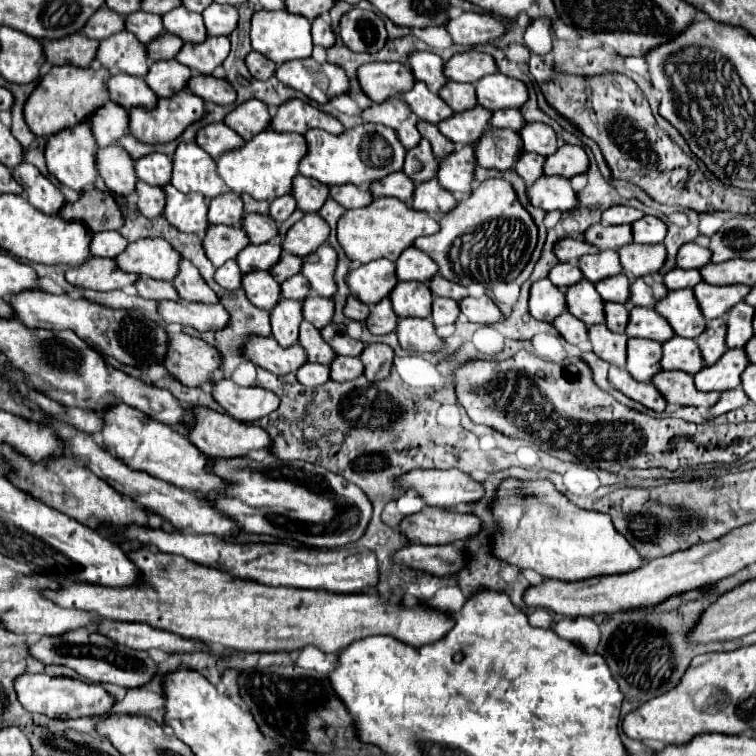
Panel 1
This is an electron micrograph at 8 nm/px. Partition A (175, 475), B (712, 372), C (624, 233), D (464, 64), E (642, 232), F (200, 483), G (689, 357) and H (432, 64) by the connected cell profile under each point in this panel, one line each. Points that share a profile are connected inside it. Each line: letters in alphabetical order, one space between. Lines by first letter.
A F
B
C
D
E
G
H

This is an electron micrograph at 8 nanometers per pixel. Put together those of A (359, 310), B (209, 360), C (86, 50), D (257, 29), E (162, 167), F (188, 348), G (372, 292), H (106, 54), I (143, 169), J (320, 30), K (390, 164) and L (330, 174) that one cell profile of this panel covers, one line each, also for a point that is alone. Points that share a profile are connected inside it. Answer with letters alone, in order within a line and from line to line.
A
B F
C
D
E I
G
H
J
K L

